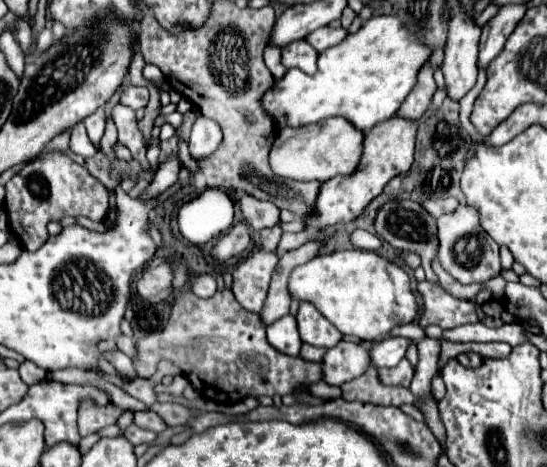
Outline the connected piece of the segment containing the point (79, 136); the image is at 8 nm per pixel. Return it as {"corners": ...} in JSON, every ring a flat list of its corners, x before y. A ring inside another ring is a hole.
{"corners":[[80,122,80,124,76,124,76,126,72,128,70,150,72,150,74,154,84,156,84,158,92,158,94,154,98,154,96,146,94,146,94,144,90,144,90,138,88,138,86,128,84,128,84,124,82,124,82,122]]}

